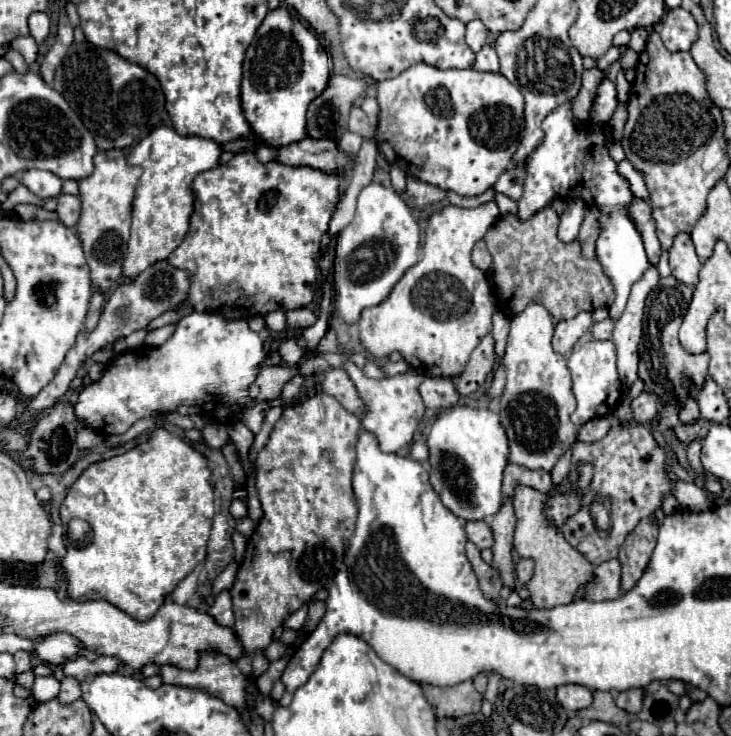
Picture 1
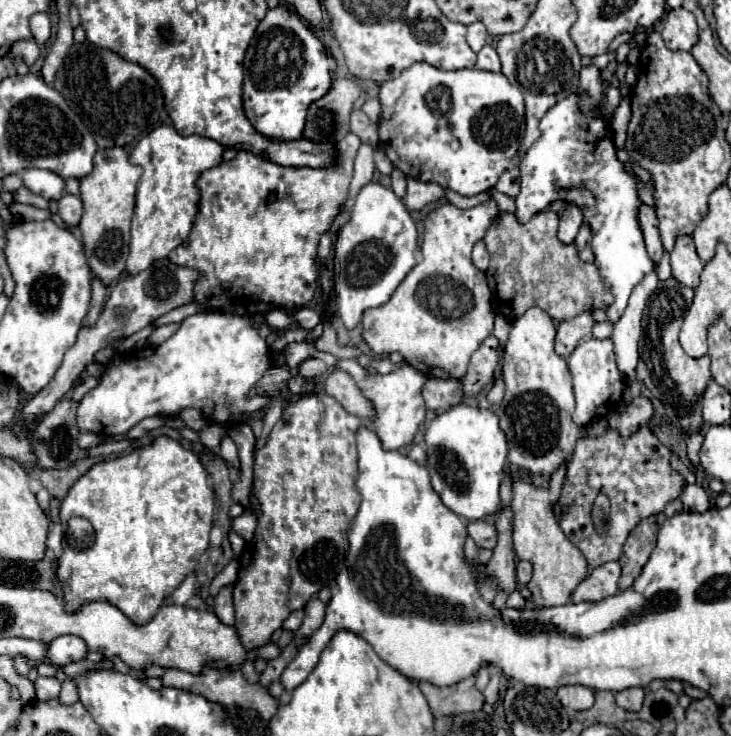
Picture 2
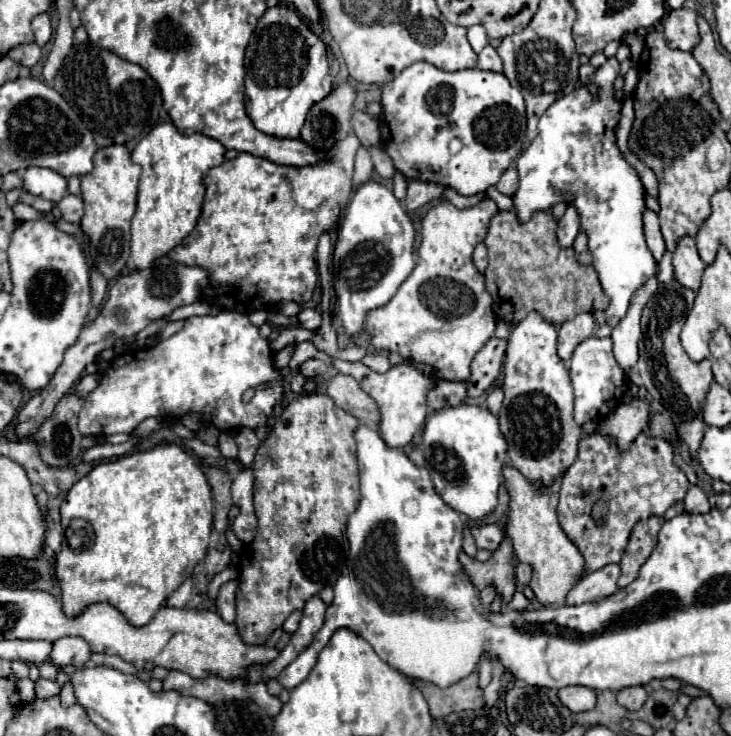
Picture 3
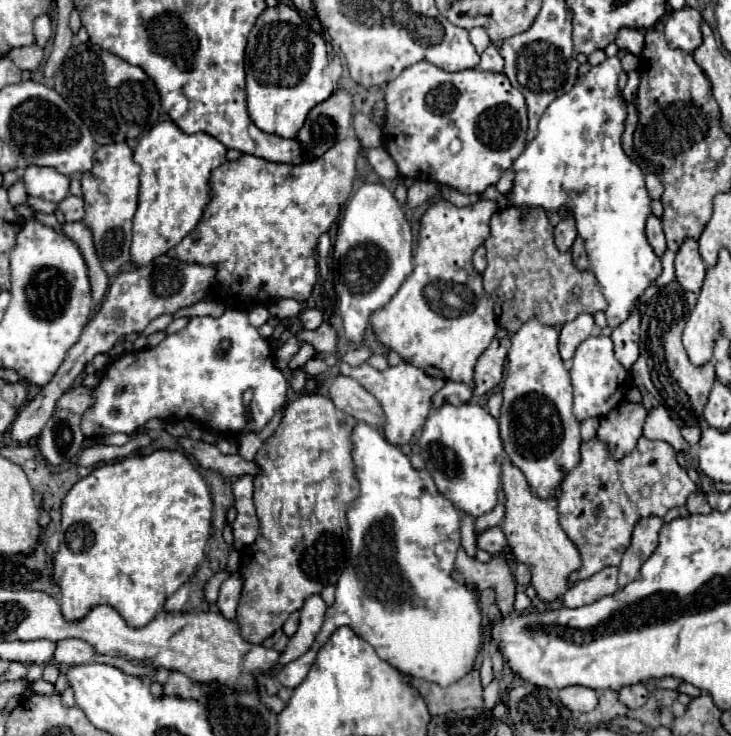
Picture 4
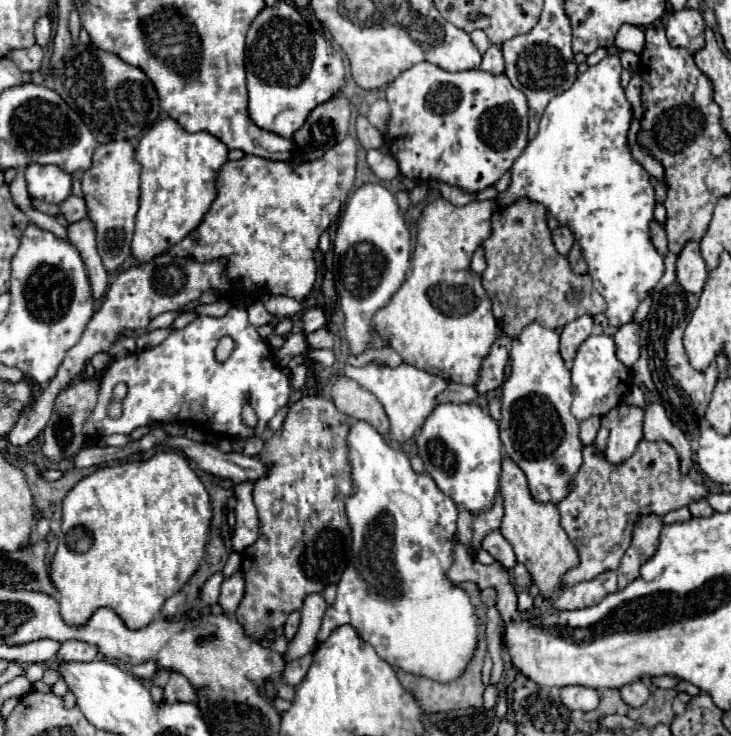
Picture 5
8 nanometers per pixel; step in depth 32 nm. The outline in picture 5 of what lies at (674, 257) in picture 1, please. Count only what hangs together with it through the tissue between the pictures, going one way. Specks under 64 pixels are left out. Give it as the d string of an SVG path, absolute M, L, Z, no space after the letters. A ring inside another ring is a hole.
M688 242L680 252L680 256L676 258L676 276L686 292L700 296L708 278L708 270L704 258L700 256L698 242Z

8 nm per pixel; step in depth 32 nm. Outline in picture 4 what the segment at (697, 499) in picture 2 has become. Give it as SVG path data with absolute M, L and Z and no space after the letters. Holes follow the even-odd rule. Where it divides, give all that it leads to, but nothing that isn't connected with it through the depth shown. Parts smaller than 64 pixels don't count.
M698 492L698 494L692 494L692 496L688 498L686 508L688 508L690 514L708 514L708 512L712 512L712 508L710 508L706 496L700 494L700 492Z

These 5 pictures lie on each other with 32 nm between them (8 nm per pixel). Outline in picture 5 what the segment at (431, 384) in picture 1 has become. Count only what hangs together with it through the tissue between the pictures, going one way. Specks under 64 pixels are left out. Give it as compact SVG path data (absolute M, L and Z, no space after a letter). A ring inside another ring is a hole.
M448 384L448 388L438 396L438 404L442 402L456 402L456 404L462 404L462 402L474 402L478 398L478 390L472 388L472 386L466 386L466 384Z

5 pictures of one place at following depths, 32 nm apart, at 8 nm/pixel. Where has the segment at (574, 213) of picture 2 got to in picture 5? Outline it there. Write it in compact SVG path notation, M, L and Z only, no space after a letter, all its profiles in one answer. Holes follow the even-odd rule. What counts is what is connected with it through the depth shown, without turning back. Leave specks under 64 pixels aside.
M556 228L552 232L552 240L554 240L554 248L560 252L560 254L568 254L572 244L574 244L574 236L568 228Z

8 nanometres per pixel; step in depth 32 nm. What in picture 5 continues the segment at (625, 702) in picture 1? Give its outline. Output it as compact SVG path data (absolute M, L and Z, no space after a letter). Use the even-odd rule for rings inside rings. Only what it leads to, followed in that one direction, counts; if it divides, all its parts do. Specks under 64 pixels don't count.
M642 680L626 684L624 688L620 688L620 694L628 706L642 706L650 698L650 690L648 690L646 682L642 682Z

